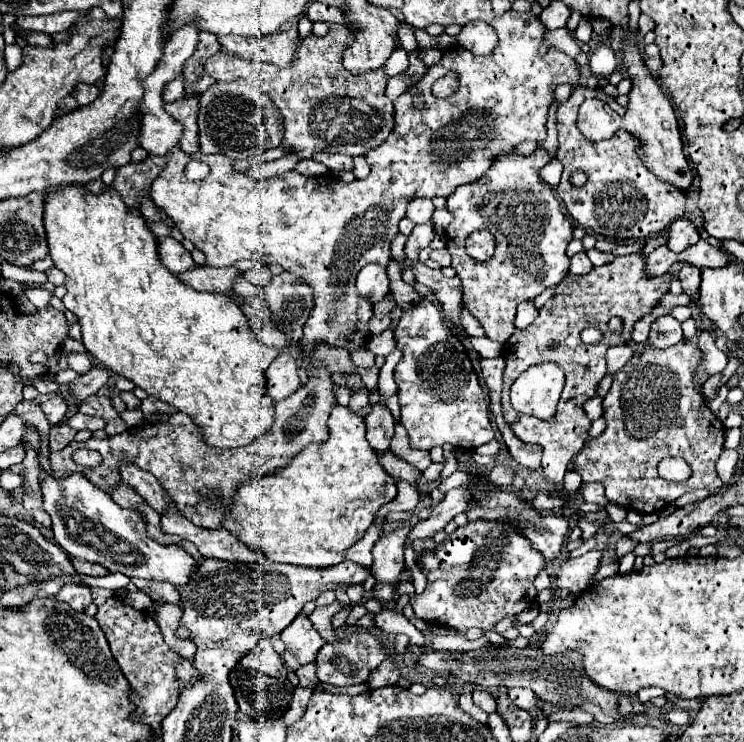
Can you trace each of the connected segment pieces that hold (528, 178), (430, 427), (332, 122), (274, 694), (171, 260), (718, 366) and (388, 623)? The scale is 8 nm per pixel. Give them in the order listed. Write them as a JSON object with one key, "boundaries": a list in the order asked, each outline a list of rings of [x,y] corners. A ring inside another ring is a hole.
{"boundaries":[[[[537,148],[531,156],[519,156],[515,152],[499,156],[493,166],[483,174],[483,178],[457,186],[457,190],[447,198],[447,210],[455,216],[451,226],[447,228],[447,250],[453,256],[453,268],[463,284],[463,302],[471,310],[471,314],[481,322],[485,328],[487,338],[505,344],[507,338],[515,332],[513,320],[517,304],[539,296],[545,288],[551,288],[563,280],[569,272],[569,256],[567,244],[573,240],[573,222],[561,212],[561,204],[553,194],[553,188],[539,176],[541,166],[545,166],[551,158]],[[489,230],[495,236],[497,248],[495,254],[485,260],[473,260],[465,252],[465,240],[471,232]]],[[[421,300],[413,308],[405,310],[395,328],[395,342],[401,348],[403,358],[395,366],[395,382],[399,388],[401,422],[409,432],[409,444],[415,450],[431,450],[435,446],[451,444],[461,450],[475,450],[495,438],[495,430],[489,420],[489,410],[485,404],[485,394],[479,386],[473,364],[467,356],[461,338],[447,326],[441,308],[435,300]]],[[[343,26],[329,30],[323,38],[313,34],[303,38],[291,66],[279,68],[271,62],[261,62],[253,72],[259,90],[267,92],[283,114],[283,144],[299,150],[303,158],[311,158],[317,152],[339,152],[349,156],[367,154],[381,146],[395,126],[393,102],[385,94],[389,80],[385,66],[369,70],[369,74],[351,74],[345,70],[341,64],[345,28],[341,28]]],[[[263,638],[249,654],[245,654],[237,664],[235,670],[229,674],[229,682],[235,692],[235,700],[239,710],[255,720],[271,720],[281,718],[291,704],[295,686],[287,678],[287,666],[283,658],[273,650],[273,638]]],[[[171,236],[159,240],[159,254],[161,254],[161,262],[163,262],[173,274],[181,274],[181,272],[187,272],[187,270],[199,266],[199,264],[195,264],[193,256],[183,248],[183,244],[177,242],[177,240],[171,238]]],[[[703,328],[699,334],[699,348],[703,352],[699,382],[703,384],[711,374],[721,372],[726,367],[728,359],[726,354],[715,346],[715,338],[711,338],[711,332],[707,328]]],[[[379,610],[377,614],[375,614],[375,624],[379,626],[379,628],[383,628],[385,632],[393,632],[393,634],[399,634],[399,632],[403,632],[403,634],[407,634],[409,636],[409,640],[413,642],[413,644],[417,644],[417,646],[425,646],[425,638],[423,638],[423,634],[403,616],[403,614],[395,614],[393,610]]]]}

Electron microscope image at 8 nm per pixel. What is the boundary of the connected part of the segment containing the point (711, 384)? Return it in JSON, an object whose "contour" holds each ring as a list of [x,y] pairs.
{"contour":[[[718,373],[712,377],[710,377],[706,383],[703,385],[703,393],[706,397],[707,401],[712,401],[717,396],[717,388],[720,383],[723,374]]]}

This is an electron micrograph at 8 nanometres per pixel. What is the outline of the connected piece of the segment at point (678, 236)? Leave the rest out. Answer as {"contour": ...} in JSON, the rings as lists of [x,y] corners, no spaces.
{"contour":[[[677,218],[677,222],[669,226],[669,242],[667,242],[667,246],[673,252],[679,254],[685,248],[693,246],[697,240],[699,240],[697,226],[693,222],[689,222],[687,218]]]}

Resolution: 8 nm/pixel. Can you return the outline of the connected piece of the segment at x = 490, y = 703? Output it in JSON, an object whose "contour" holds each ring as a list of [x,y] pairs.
{"contour":[[[475,688],[475,690],[473,690],[473,702],[475,702],[481,710],[485,710],[487,714],[495,712],[495,706],[497,706],[495,696],[493,696],[489,690],[483,690],[483,688]]]}

